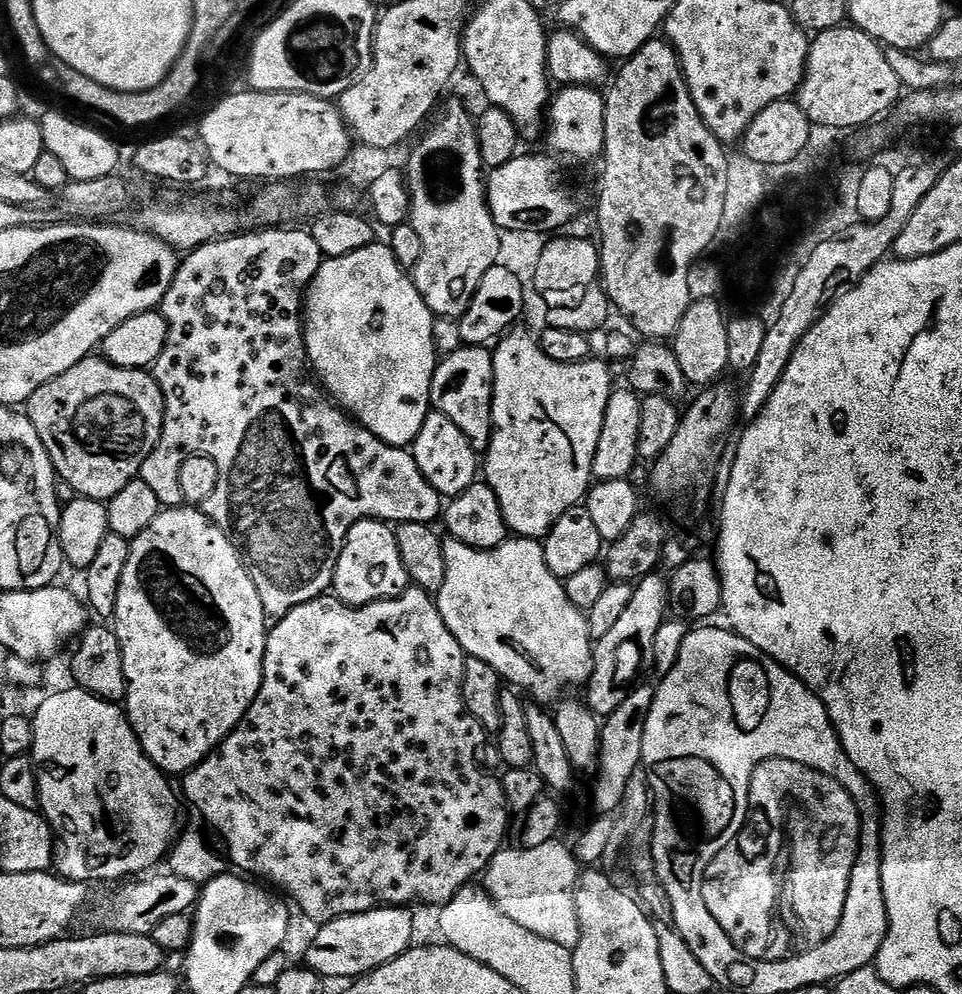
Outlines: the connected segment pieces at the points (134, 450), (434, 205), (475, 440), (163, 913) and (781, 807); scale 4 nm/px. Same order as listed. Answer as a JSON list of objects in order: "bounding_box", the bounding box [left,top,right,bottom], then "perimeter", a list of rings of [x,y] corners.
[{"bounding_box":[26,354,164,502],"perimeter":[[[93,354],[70,366],[66,374],[56,376],[28,399],[26,414],[50,454],[56,475],[76,491],[77,497],[107,502],[130,481],[137,479],[142,462],[154,450],[164,425],[164,395],[155,375],[142,368],[114,366],[108,360]]]},{"bounding_box":[404,98,500,320],"perimeter":[[[458,98],[450,101],[444,112],[446,115],[419,140],[411,152],[404,173],[408,185],[409,221],[422,241],[421,257],[413,264],[410,275],[433,315],[456,320],[468,309],[486,270],[496,264],[500,229],[488,208],[475,119]]]},{"bounding_box":[430,346,494,454],"perimeter":[[[461,346],[456,352],[447,353],[437,363],[432,379],[430,398],[432,408],[446,414],[470,442],[477,454],[488,450],[492,437],[492,391],[494,390],[494,366],[492,352],[484,346]]]},{"bounding_box":[99,874,198,936],"perimeter":[[[148,874],[143,878],[137,879],[135,882],[128,882],[120,886],[125,886],[125,888],[118,889],[117,892],[113,894],[112,900],[106,901],[105,904],[101,906],[99,927],[103,929],[103,931],[151,936],[154,926],[158,926],[158,922],[162,922],[166,918],[171,918],[173,914],[182,914],[183,912],[191,913],[193,909],[195,909],[198,899],[198,886],[194,882],[188,882],[184,878],[171,874],[164,874],[164,876],[152,875],[156,874]]]},{"bounding_box":[696,758,862,962],"perimeter":[[[770,758],[755,768],[748,787],[746,811],[748,844],[731,848],[721,843],[721,848],[703,861],[698,872],[696,904],[712,916],[712,924],[720,928],[720,936],[726,937],[738,954],[766,962],[789,960],[814,950],[814,946],[826,942],[838,930],[846,906],[850,870],[860,847],[862,813],[834,778],[826,778],[826,774],[810,770],[802,762],[790,762],[790,758]]]}]

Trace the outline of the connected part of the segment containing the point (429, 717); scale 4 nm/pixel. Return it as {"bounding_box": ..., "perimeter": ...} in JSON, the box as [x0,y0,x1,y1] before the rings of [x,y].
{"bounding_box":[183,586,510,925],"perimeter":[[[410,586],[401,596],[395,596],[389,600],[379,600],[373,604],[367,604],[361,608],[352,608],[348,604],[336,599],[335,595],[325,594],[316,600],[306,602],[302,606],[298,606],[294,610],[290,610],[285,616],[279,617],[275,621],[276,624],[271,625],[268,632],[268,641],[264,647],[264,669],[262,670],[262,686],[258,690],[258,694],[254,698],[254,702],[248,707],[248,712],[240,720],[240,724],[231,732],[228,737],[223,740],[220,747],[216,751],[210,753],[206,759],[198,767],[191,768],[183,777],[184,792],[188,795],[188,804],[198,809],[203,816],[203,823],[220,835],[220,840],[224,843],[226,860],[229,865],[232,864],[233,869],[239,870],[241,873],[247,874],[252,878],[259,878],[261,881],[267,882],[273,889],[281,888],[285,892],[283,895],[287,897],[293,905],[297,904],[310,919],[316,920],[317,925],[327,924],[328,921],[338,918],[339,916],[353,916],[359,912],[368,912],[372,908],[381,906],[412,906],[417,900],[420,904],[436,904],[435,906],[443,906],[451,900],[455,892],[461,888],[471,885],[472,880],[481,875],[487,869],[488,864],[496,853],[501,851],[502,845],[505,843],[504,835],[509,835],[510,824],[508,828],[508,808],[504,798],[504,786],[499,779],[496,780],[492,776],[487,776],[480,769],[480,764],[476,761],[476,751],[484,744],[486,733],[484,727],[480,725],[476,719],[468,712],[468,708],[464,705],[464,695],[462,694],[462,674],[464,673],[464,662],[466,653],[464,647],[454,638],[454,634],[450,634],[450,630],[446,626],[446,622],[442,622],[442,614],[436,608],[436,601],[423,588]]]}

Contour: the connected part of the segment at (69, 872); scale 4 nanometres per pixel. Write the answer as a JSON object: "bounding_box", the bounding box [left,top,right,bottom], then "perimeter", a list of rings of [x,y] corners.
{"bounding_box":[30,686,178,882],"perimeter":[[[69,686],[65,692],[46,697],[31,721],[34,742],[30,759],[36,766],[39,811],[54,833],[55,871],[66,880],[93,882],[123,881],[155,869],[152,867],[169,855],[178,832],[176,792],[168,785],[169,777],[142,750],[125,709]]]}

